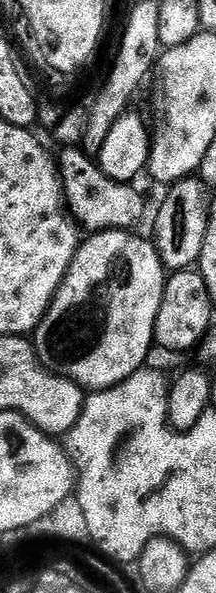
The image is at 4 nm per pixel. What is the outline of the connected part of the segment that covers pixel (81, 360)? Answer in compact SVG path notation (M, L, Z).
M111 229L91 234L89 238L79 246L52 305L32 333L32 342L43 367L93 393L115 387L143 370L142 362L149 357L150 347L155 346L156 317L164 301L168 270L155 244L149 238L141 239L138 233Z

